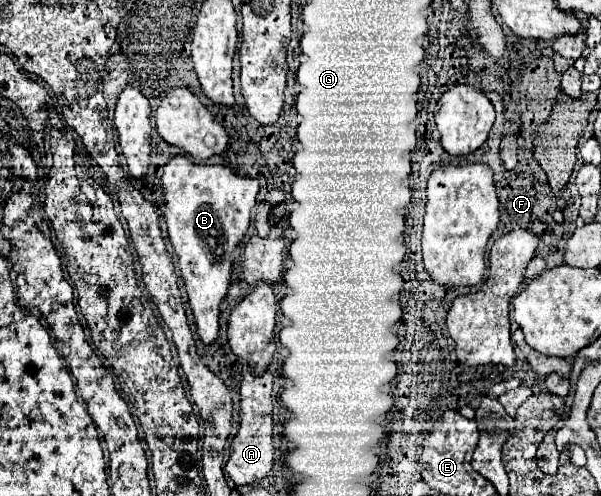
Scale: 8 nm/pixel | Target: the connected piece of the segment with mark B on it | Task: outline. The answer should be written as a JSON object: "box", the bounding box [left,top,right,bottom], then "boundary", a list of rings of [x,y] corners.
{"box":[161,155,259,345],"boundary":[[[177,155],[165,165],[161,183],[165,193],[163,217],[169,241],[179,259],[177,263],[187,287],[197,333],[205,345],[213,345],[219,335],[219,305],[227,297],[231,283],[233,251],[247,235],[259,181],[249,177],[241,179],[223,165],[195,165],[185,155]]]}

